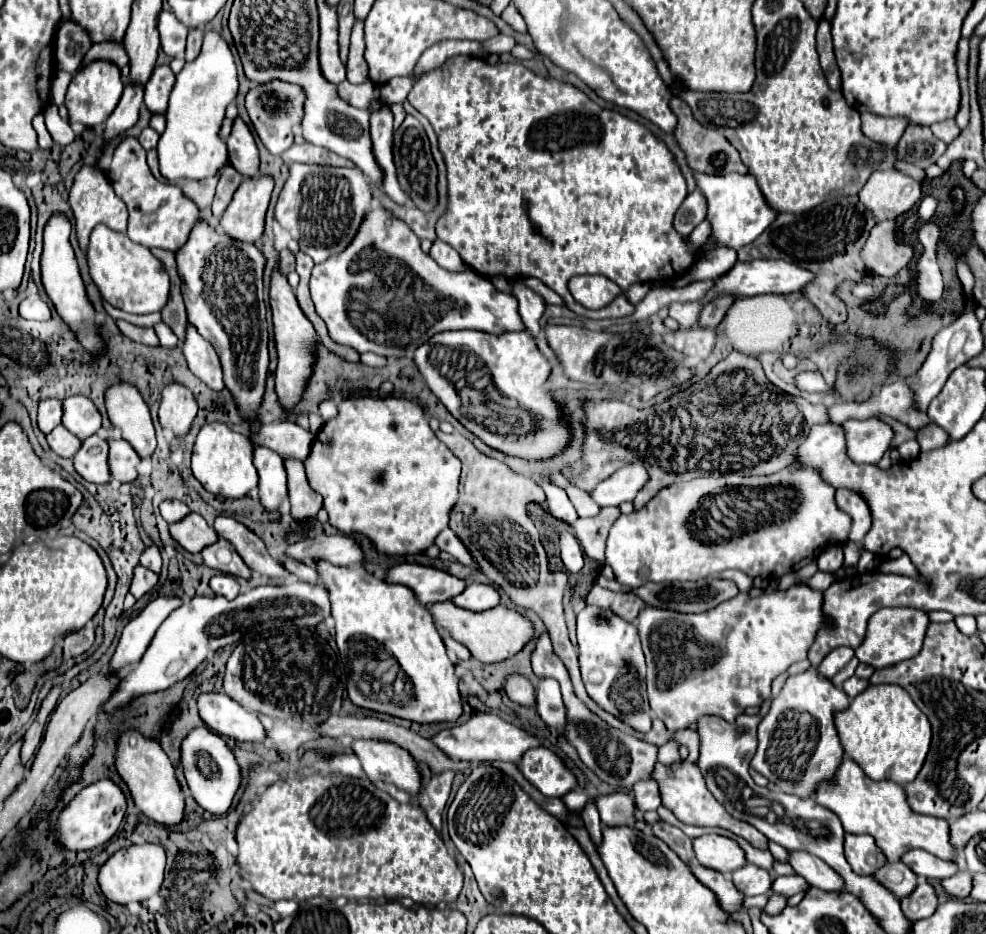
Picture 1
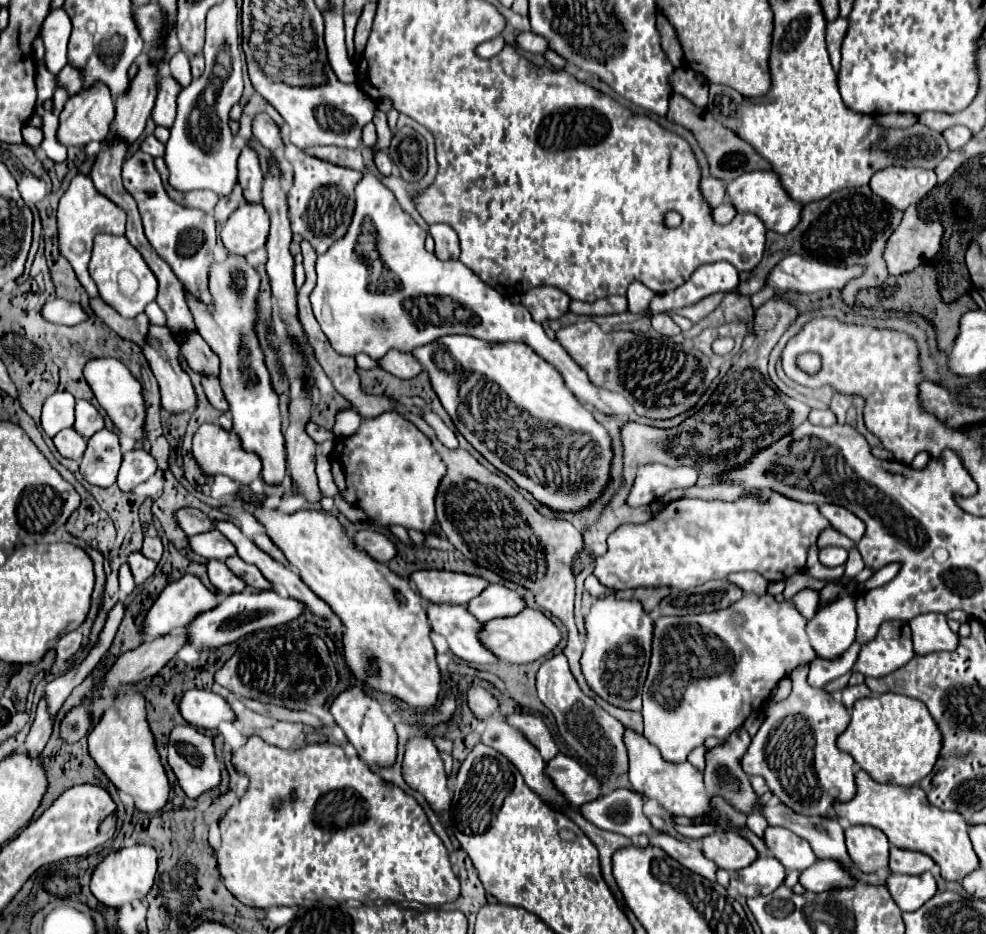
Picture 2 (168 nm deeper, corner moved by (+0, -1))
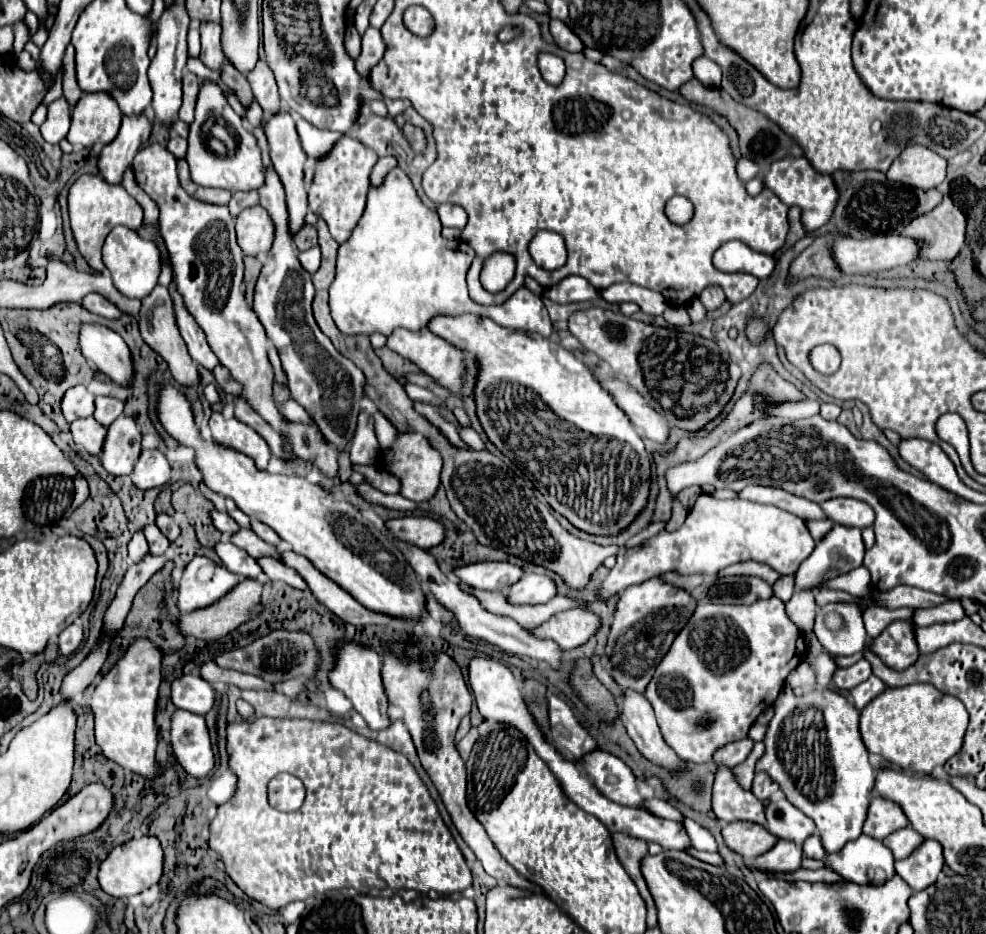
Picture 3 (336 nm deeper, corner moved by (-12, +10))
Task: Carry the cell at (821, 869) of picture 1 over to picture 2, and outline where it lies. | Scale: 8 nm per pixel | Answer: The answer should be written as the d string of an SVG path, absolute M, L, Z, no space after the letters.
M768 827L764 833L764 843L788 871L804 871L816 863L816 855L808 841L784 827Z

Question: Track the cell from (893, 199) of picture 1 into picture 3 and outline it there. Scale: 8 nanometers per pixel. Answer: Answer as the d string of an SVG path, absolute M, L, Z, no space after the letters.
M910 144L892 162L886 176L892 182L902 182L914 188L930 190L946 178L946 158L920 144Z

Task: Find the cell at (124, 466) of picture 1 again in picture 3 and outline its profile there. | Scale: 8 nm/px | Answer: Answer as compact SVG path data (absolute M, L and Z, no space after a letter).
M142 450L130 478L142 490L164 486L170 480L170 464L160 450Z

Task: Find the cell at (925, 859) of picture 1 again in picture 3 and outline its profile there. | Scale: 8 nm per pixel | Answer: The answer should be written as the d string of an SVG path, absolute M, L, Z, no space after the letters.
M904 828L904 830L896 830L892 832L892 836L884 838L882 842L892 850L894 858L900 860L900 858L906 858L908 854L914 852L914 848L918 848L922 844L922 836L918 832L914 832L912 828Z

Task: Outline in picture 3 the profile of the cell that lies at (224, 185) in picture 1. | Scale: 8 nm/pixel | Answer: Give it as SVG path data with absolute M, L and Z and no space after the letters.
M256 190L236 192L236 194L232 194L232 200L230 200L228 208L230 208L232 218L236 218L244 208L250 208L250 206L256 206L256 204L258 204L258 192Z

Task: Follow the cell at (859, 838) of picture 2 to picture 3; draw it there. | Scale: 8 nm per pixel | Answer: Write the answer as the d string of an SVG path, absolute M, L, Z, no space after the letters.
M872 796L868 818L864 822L864 834L876 840L884 840L888 834L906 826L908 818L904 816L904 810L896 802L884 800L882 796Z

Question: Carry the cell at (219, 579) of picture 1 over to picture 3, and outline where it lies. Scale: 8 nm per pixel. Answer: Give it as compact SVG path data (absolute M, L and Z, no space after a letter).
M222 540L220 544L214 546L216 554L220 556L222 564L230 570L230 572L236 572L240 574L242 578L258 578L258 574L262 572L262 568L258 566L258 562L248 556L242 548L236 548L232 542L228 540Z

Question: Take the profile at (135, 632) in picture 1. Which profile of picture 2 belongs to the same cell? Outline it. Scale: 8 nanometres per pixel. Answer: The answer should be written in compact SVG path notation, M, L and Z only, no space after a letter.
M184 575L182 579L166 585L166 589L160 593L160 597L154 601L154 605L148 609L148 615L144 617L144 639L156 639L156 635L182 633L198 613L202 613L214 605L216 605L216 595L212 591L208 591L198 577Z

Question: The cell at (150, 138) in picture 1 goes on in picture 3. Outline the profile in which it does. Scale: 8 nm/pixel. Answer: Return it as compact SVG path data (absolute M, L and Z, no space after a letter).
M172 134L170 136L170 140L168 140L168 146L166 146L178 160L180 158L184 158L186 156L186 150L188 150L188 142L184 140L184 138L180 138L180 136L176 136L176 134Z

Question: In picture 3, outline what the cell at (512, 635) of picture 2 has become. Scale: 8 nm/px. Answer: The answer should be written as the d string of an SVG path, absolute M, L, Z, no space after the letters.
M566 610L552 616L548 622L538 626L532 634L550 638L560 644L562 650L574 650L586 644L600 628L600 616L590 610Z

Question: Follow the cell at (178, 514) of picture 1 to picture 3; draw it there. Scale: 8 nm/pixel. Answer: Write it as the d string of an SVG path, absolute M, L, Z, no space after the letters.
M212 512L212 522L214 522L214 526L222 532L222 534L226 534L226 536L232 536L232 534L236 534L238 530L240 530L240 526L228 516L228 514L222 514L222 512Z

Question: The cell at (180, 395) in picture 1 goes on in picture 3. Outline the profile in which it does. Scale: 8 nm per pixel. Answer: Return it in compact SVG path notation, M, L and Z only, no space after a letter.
M156 284L156 288L146 298L142 298L138 324L140 324L140 332L142 332L144 342L152 350L156 350L168 362L170 372L172 372L172 376L174 376L174 380L178 384L192 386L192 384L198 384L200 382L196 362L190 358L188 348L186 348L186 342L180 336L180 330L178 330L178 324L176 324L176 314L174 314L174 302L172 302L172 296L170 296L170 292L168 292L166 286Z

